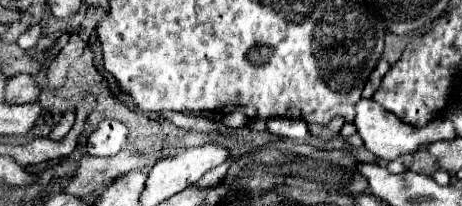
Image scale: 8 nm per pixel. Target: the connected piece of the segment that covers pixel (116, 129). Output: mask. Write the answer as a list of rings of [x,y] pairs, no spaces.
[[[104,120],[86,142],[86,152],[90,156],[112,156],[126,146],[128,128],[116,120]]]

